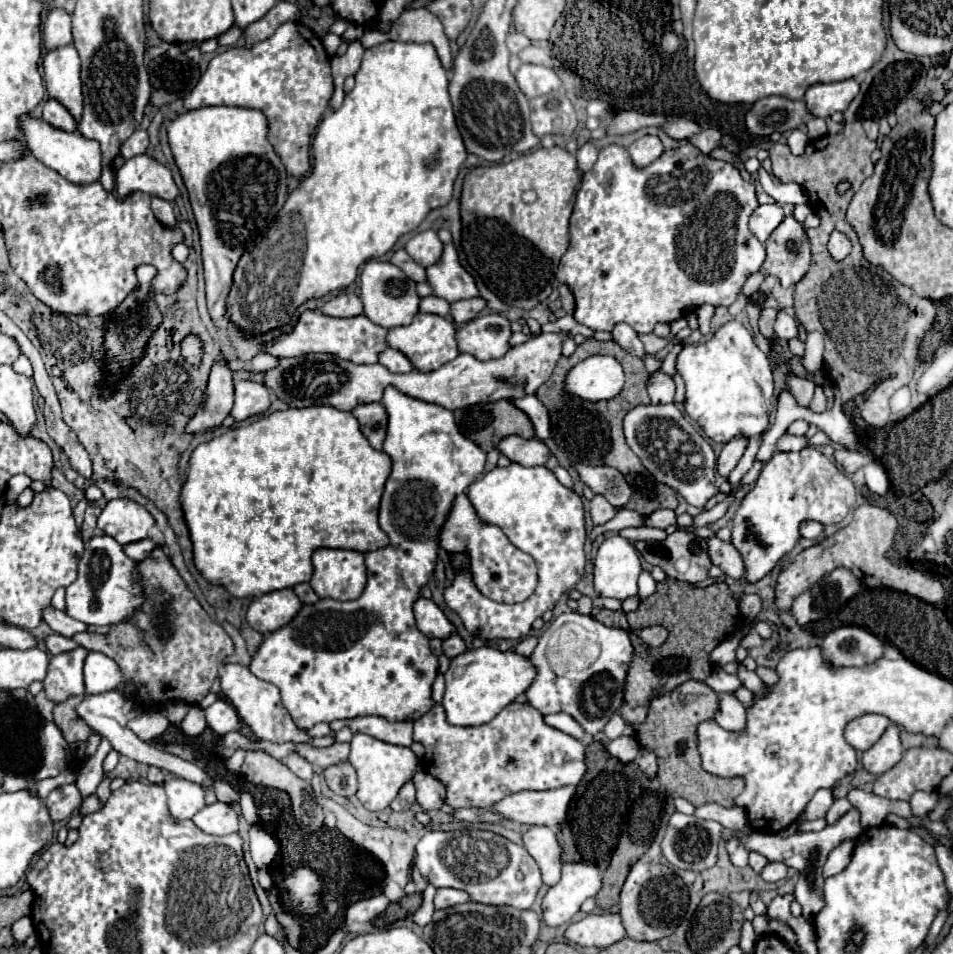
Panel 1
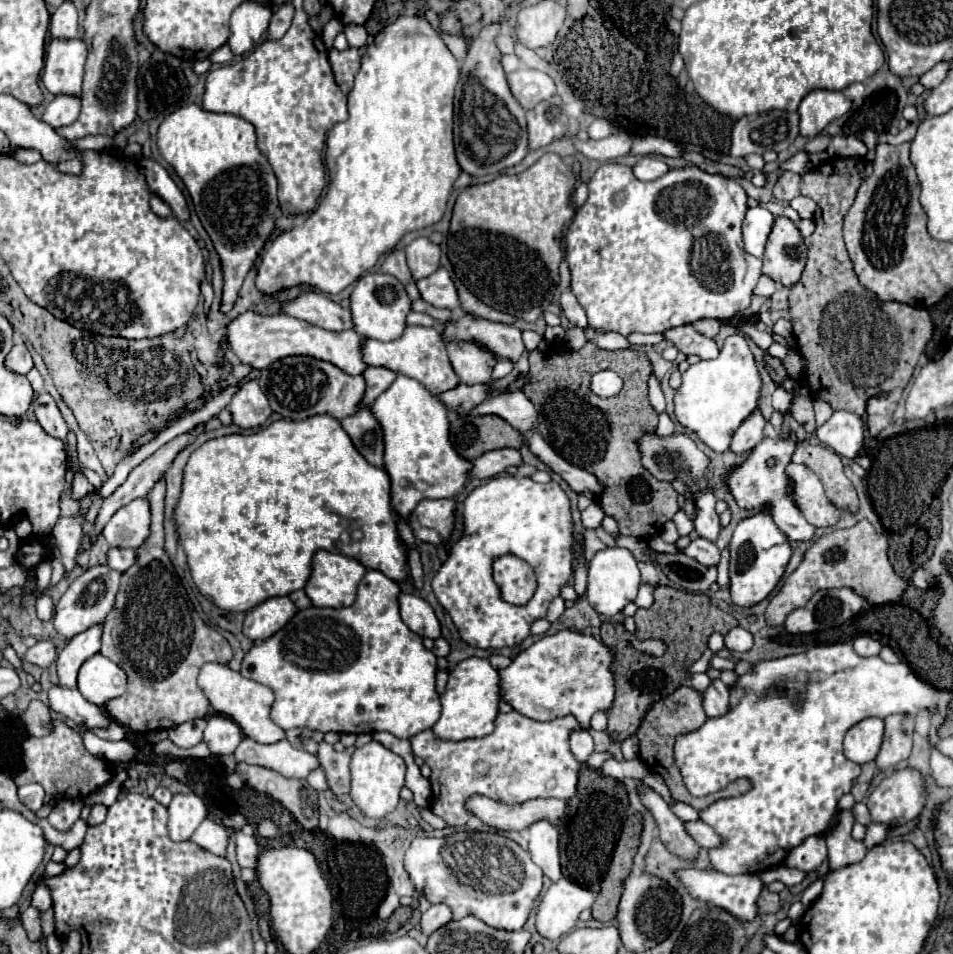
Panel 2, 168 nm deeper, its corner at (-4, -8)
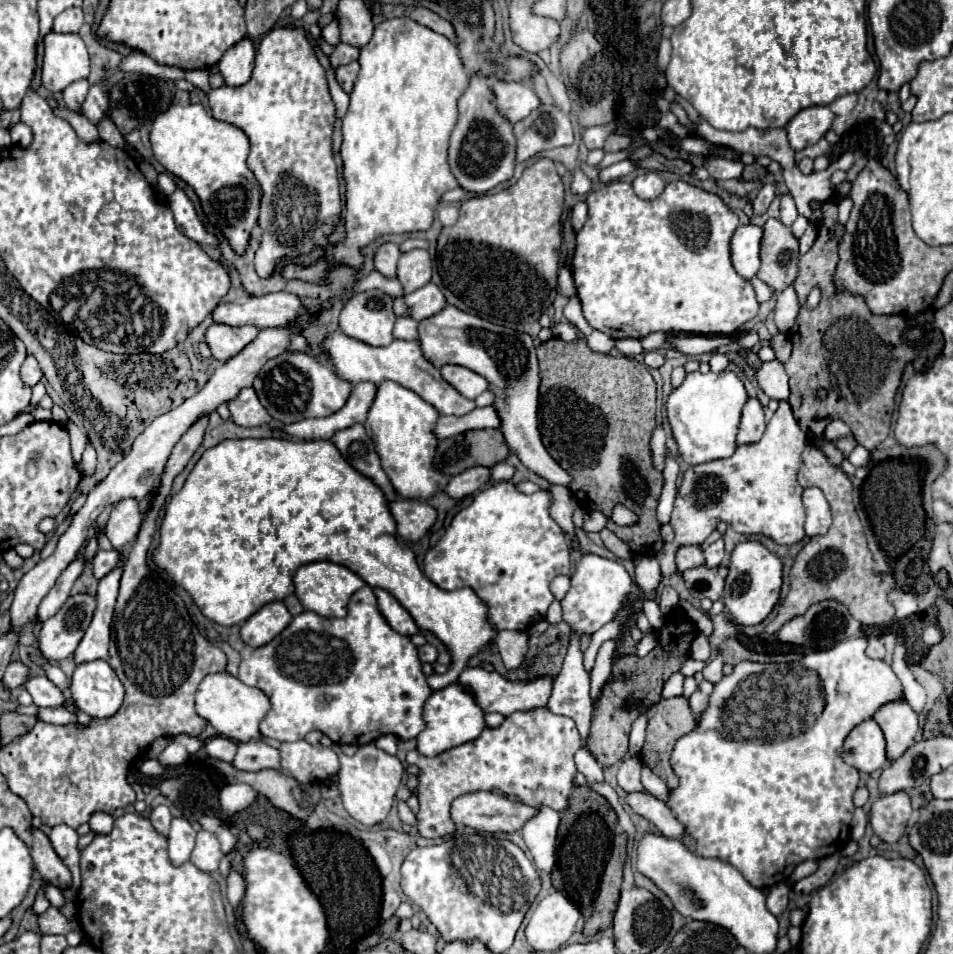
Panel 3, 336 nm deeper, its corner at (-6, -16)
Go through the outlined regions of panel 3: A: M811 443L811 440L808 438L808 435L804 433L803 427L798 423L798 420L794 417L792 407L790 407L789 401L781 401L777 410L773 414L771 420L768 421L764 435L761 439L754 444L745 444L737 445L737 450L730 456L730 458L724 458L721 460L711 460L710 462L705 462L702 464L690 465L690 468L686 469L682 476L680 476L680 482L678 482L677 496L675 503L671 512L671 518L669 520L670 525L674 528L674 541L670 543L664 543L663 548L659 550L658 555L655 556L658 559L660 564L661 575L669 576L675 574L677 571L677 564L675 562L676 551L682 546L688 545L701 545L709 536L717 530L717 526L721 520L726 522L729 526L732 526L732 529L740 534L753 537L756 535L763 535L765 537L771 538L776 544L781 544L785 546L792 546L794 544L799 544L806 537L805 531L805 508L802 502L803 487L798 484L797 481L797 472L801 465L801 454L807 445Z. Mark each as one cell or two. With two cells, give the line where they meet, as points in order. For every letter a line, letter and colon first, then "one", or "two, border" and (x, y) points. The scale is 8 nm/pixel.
A: one

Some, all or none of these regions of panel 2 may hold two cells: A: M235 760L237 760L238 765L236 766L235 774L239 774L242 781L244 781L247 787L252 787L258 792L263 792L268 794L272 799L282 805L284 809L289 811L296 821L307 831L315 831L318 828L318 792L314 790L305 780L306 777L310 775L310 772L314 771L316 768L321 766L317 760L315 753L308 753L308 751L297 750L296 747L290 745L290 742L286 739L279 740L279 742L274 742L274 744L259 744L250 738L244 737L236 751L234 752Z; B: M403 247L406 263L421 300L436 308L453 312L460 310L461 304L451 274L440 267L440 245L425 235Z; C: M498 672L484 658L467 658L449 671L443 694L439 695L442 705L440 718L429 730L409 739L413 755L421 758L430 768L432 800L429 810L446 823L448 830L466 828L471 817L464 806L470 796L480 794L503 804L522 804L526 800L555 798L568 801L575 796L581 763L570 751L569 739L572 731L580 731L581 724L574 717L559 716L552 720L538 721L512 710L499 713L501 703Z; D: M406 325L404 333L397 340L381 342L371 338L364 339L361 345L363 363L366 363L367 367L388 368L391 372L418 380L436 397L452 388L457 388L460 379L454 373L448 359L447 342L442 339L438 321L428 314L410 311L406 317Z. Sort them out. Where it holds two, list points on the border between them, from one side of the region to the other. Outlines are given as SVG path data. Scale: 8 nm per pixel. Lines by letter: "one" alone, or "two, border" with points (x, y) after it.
A: two, border (238, 763), (257, 764), (269, 767), (285, 776), (304, 779)
B: two, border (439, 267), (426, 276), (414, 282)
C: two, border (499, 713), (494, 721), (493, 730), (482, 737), (456, 741), (440, 739), (431, 728)
D: two, border (407, 326), (423, 325), (437, 327)

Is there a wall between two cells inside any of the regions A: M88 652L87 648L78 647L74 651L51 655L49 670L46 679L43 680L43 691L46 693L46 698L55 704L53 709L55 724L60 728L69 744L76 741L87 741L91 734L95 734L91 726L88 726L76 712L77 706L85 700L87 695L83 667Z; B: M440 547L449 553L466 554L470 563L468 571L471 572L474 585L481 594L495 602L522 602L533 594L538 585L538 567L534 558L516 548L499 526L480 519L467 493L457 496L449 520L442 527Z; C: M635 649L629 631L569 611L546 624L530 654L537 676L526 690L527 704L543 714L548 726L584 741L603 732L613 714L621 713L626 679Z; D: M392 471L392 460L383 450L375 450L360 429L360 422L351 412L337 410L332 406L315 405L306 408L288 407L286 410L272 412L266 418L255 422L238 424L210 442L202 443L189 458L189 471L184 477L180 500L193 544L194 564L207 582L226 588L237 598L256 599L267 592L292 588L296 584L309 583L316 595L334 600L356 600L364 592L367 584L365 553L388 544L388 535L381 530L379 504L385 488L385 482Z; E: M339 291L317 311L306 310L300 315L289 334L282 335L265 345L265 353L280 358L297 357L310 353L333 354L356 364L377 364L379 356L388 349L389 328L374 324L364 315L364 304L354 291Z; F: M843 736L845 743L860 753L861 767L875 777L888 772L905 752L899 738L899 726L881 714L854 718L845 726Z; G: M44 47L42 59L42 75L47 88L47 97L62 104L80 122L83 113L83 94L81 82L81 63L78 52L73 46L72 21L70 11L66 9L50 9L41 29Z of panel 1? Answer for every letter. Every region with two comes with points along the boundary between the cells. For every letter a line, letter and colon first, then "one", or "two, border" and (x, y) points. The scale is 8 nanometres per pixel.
A: two, border (84, 696), (82, 694), (72, 695), (64, 702), (55, 705)
B: one
C: two, border (543, 715), (563, 711), (582, 728), (586, 737)
D: two, border (364, 553), (355, 549), (320, 547), (311, 556), (313, 572), (309, 583)
E: two, border (317, 310), (337, 317), (363, 315)
F: two, border (891, 723), (871, 746), (860, 753)
G: two, border (72, 44), (68, 43), (44, 52)

